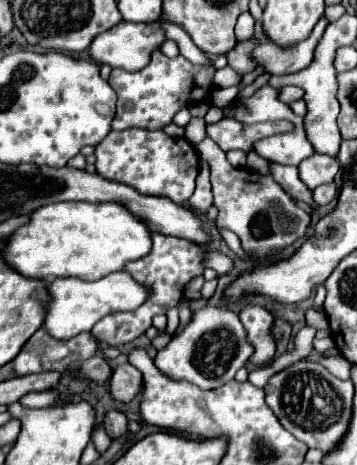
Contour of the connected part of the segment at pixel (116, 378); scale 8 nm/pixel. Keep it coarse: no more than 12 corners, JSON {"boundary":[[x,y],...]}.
{"boundary":[[121,364],[109,380],[115,402],[131,402],[143,390],[141,372]]}

